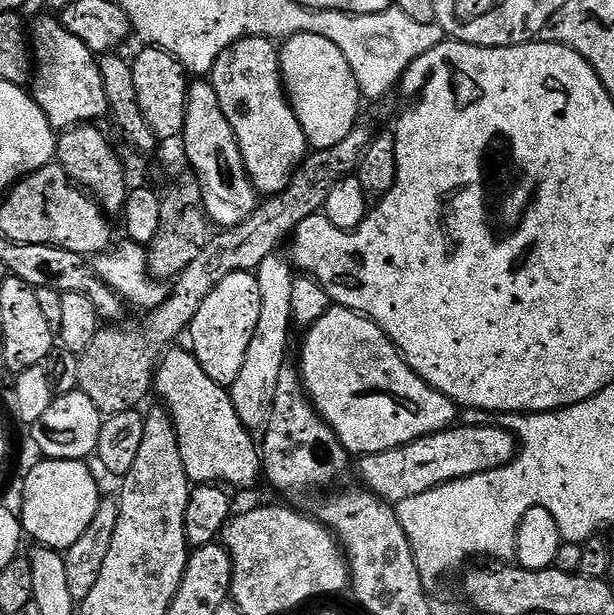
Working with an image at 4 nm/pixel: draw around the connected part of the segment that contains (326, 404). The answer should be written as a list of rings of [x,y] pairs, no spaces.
[[[349,310],[338,314],[342,316],[334,315],[323,316],[305,333],[302,357],[296,364],[300,369],[302,387],[315,412],[330,427],[330,431],[338,435],[338,441],[347,452],[359,457],[371,456],[455,427],[459,405],[416,375],[375,320]]]

